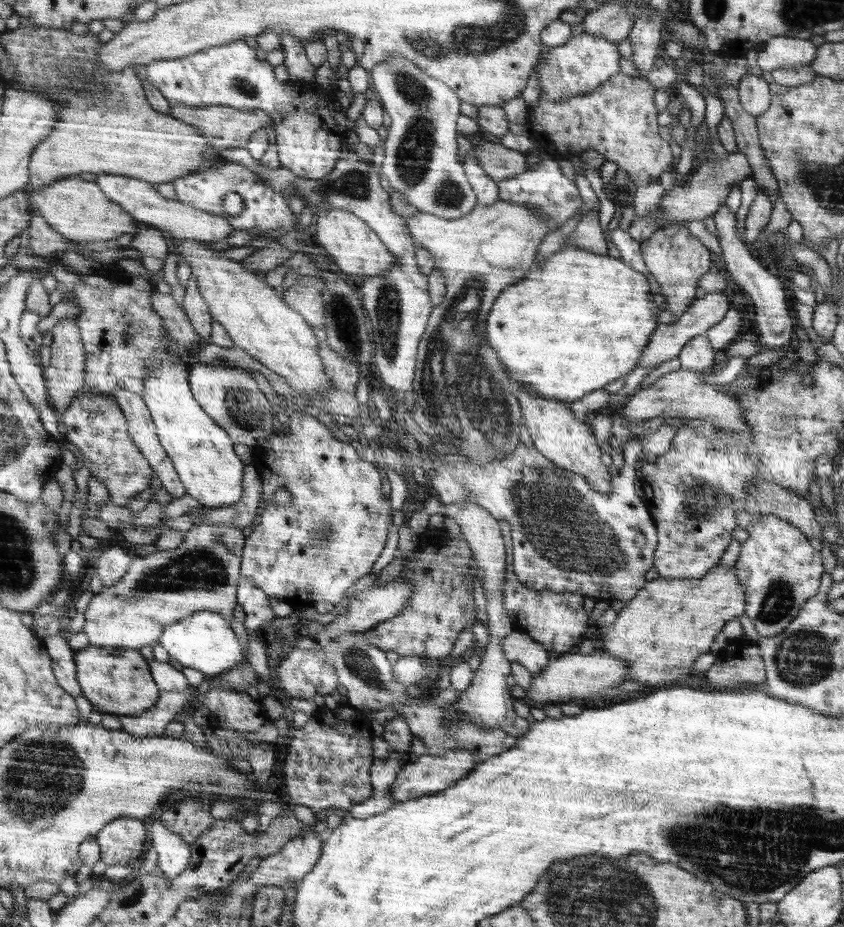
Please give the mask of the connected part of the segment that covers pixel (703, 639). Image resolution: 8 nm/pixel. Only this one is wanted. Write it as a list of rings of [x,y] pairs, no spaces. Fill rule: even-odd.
[[[717,565],[702,578],[652,580],[633,600],[625,603],[611,627],[600,622],[606,630],[602,649],[626,658],[630,662],[627,680],[639,682],[641,686],[674,682],[686,676],[690,664],[710,650],[722,626],[744,614],[747,594],[734,569],[735,566]]]

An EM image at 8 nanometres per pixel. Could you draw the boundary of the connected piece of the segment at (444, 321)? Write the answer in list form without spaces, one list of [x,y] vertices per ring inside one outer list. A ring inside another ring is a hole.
[[[498,199],[491,205],[477,206],[472,213],[454,220],[418,211],[405,217],[405,227],[416,250],[423,246],[430,253],[433,265],[444,277],[446,292],[442,303],[430,313],[429,325],[418,347],[416,377],[413,391],[417,405],[436,430],[436,436],[465,456],[465,462],[477,466],[489,461],[504,460],[520,446],[521,405],[517,401],[516,382],[500,364],[496,352],[486,340],[486,322],[490,310],[508,284],[524,278],[535,264],[536,250],[551,230],[551,220],[536,209]]]

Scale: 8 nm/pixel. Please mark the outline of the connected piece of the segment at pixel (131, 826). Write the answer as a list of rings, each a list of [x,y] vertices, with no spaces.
[[[138,818],[118,819],[96,838],[102,845],[103,861],[109,865],[129,864],[143,859],[149,848],[148,826]]]

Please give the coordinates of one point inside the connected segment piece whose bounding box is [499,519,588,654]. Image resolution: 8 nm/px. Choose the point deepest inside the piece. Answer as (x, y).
(556, 620)

